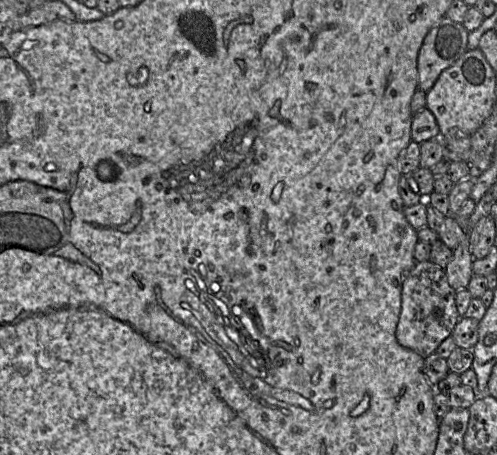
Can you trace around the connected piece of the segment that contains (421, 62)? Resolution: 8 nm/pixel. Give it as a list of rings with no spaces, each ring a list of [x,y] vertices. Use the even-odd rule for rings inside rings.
[[[442,18],[425,36],[417,58],[418,88],[428,92],[441,72],[466,51],[469,32],[462,23]]]

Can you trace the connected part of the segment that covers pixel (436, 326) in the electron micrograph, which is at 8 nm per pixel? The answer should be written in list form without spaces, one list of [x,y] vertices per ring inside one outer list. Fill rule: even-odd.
[[[430,261],[417,262],[403,282],[401,312],[396,328],[398,343],[427,358],[444,339],[450,337],[461,318],[455,302],[456,290],[448,282],[445,270]]]

